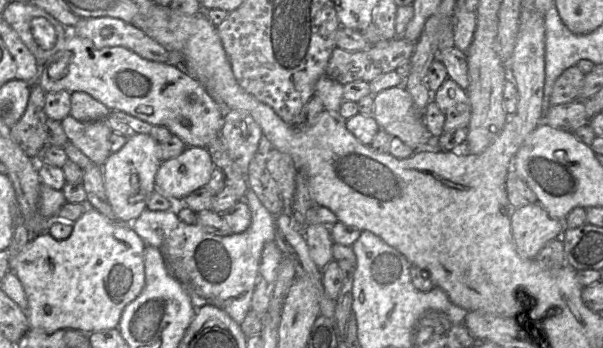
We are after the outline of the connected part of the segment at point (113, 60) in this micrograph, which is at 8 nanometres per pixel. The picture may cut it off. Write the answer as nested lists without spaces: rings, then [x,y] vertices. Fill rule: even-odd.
[[[67,28],[67,37],[64,43],[63,51],[68,51],[71,53],[71,56],[68,57],[68,66],[60,74],[60,77],[52,77],[50,73],[48,73],[48,61],[42,65],[42,73],[39,79],[39,85],[46,93],[57,93],[60,91],[68,91],[70,93],[76,91],[82,91],[89,95],[91,95],[94,99],[103,103],[107,106],[111,111],[123,111],[129,115],[132,115],[142,121],[145,121],[149,124],[153,124],[156,126],[166,127],[174,136],[178,136],[187,147],[205,147],[215,138],[220,136],[221,129],[224,124],[224,114],[225,108],[220,106],[206,91],[205,87],[195,79],[191,74],[189,74],[183,67],[176,67],[173,65],[169,65],[167,63],[159,63],[151,60],[147,60],[137,55],[136,53],[124,48],[124,47],[106,47],[101,49],[96,49],[91,40],[79,37],[74,33],[73,28]]]

